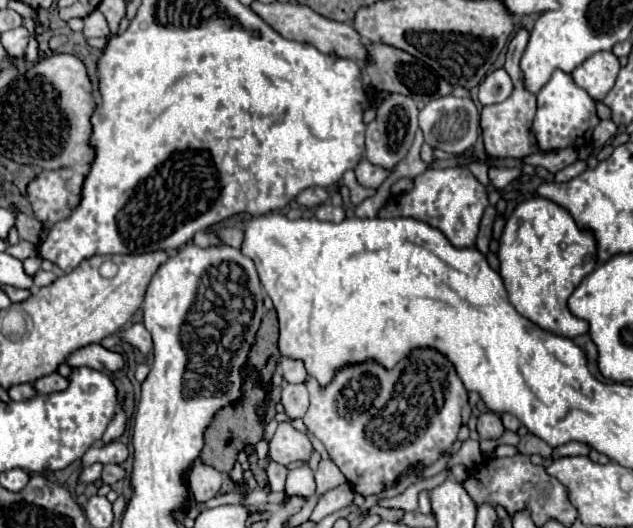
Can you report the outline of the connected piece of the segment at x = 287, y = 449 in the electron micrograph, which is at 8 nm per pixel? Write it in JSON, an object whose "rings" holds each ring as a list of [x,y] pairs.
{"rings":[[[280,423],[276,435],[270,443],[270,457],[276,463],[290,465],[296,461],[308,461],[312,453],[312,443],[306,433],[294,429],[290,423]]]}

